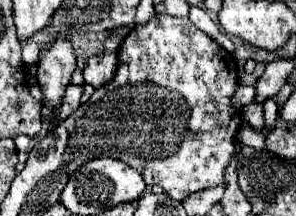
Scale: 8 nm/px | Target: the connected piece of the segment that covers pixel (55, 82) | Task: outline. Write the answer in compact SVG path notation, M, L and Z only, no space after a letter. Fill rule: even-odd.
M57 41L57 45L45 49L45 57L41 57L37 67L37 81L45 95L43 103L55 111L75 71L75 53L71 43Z

